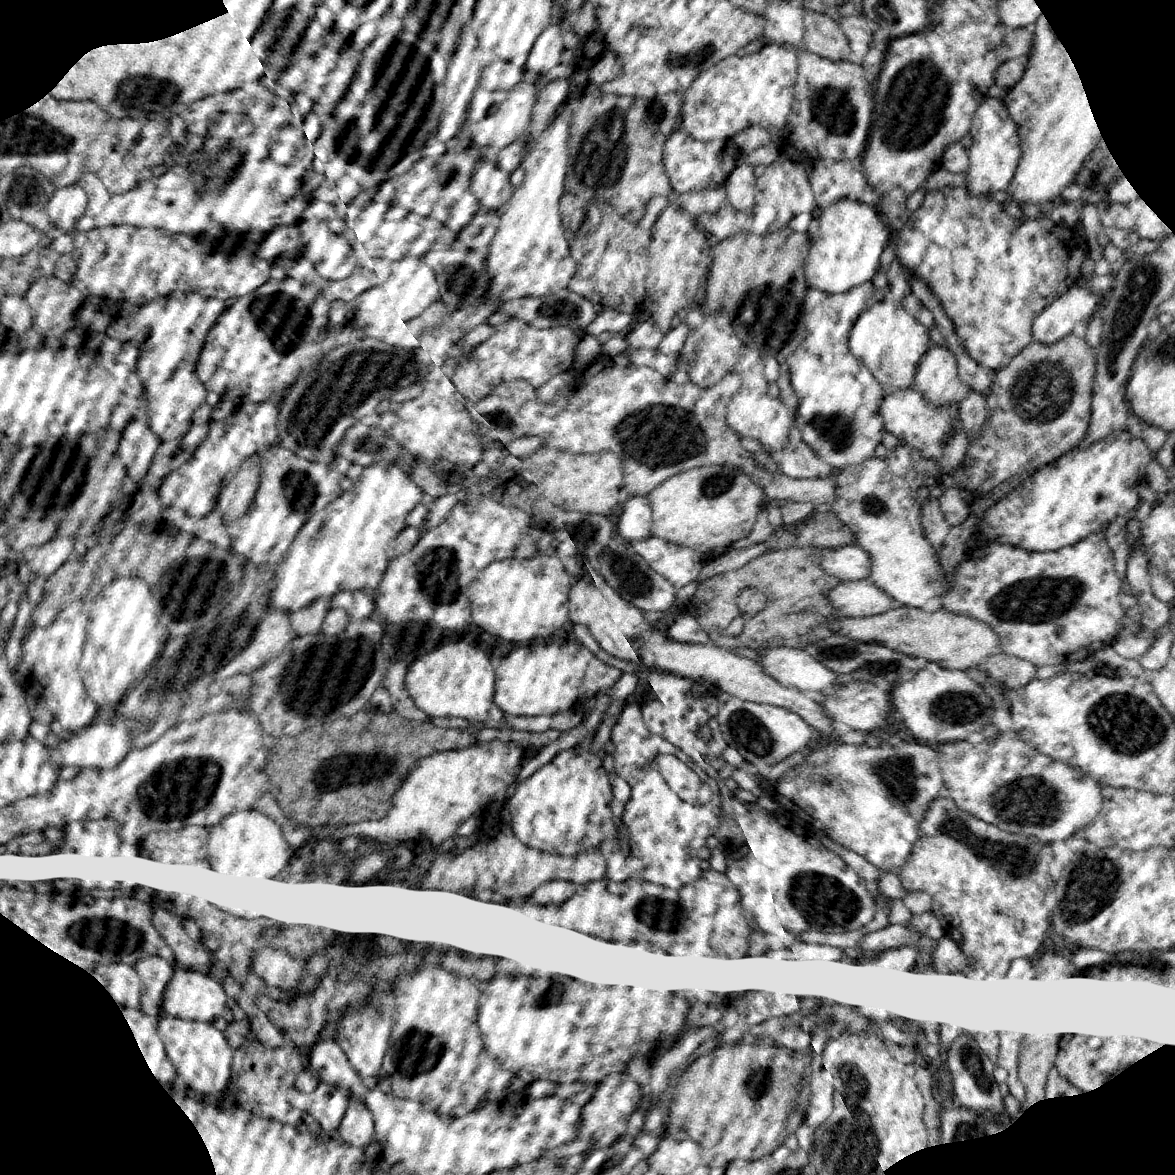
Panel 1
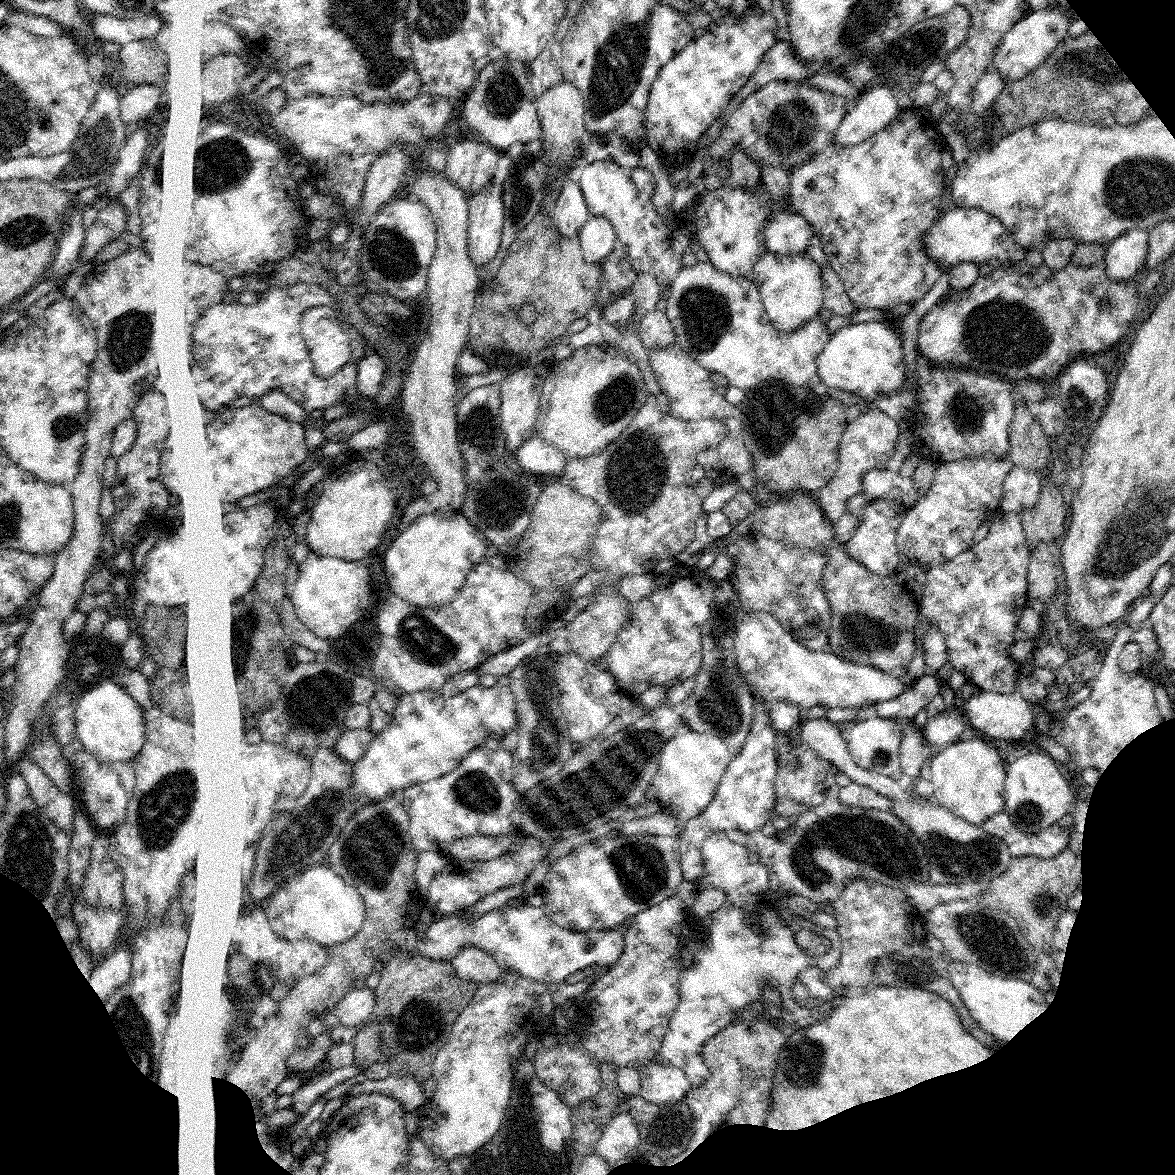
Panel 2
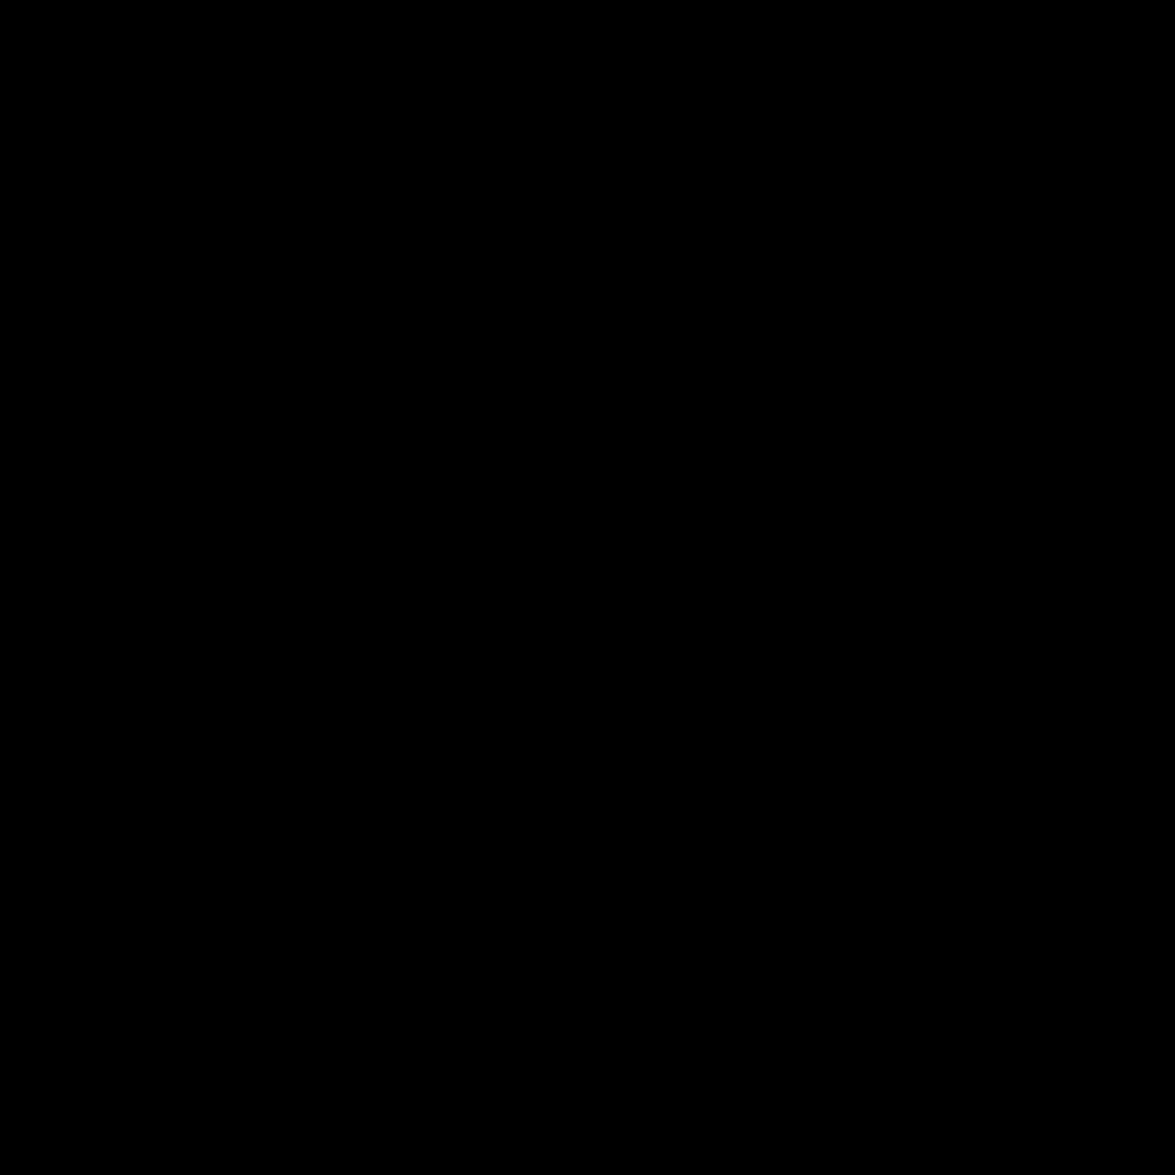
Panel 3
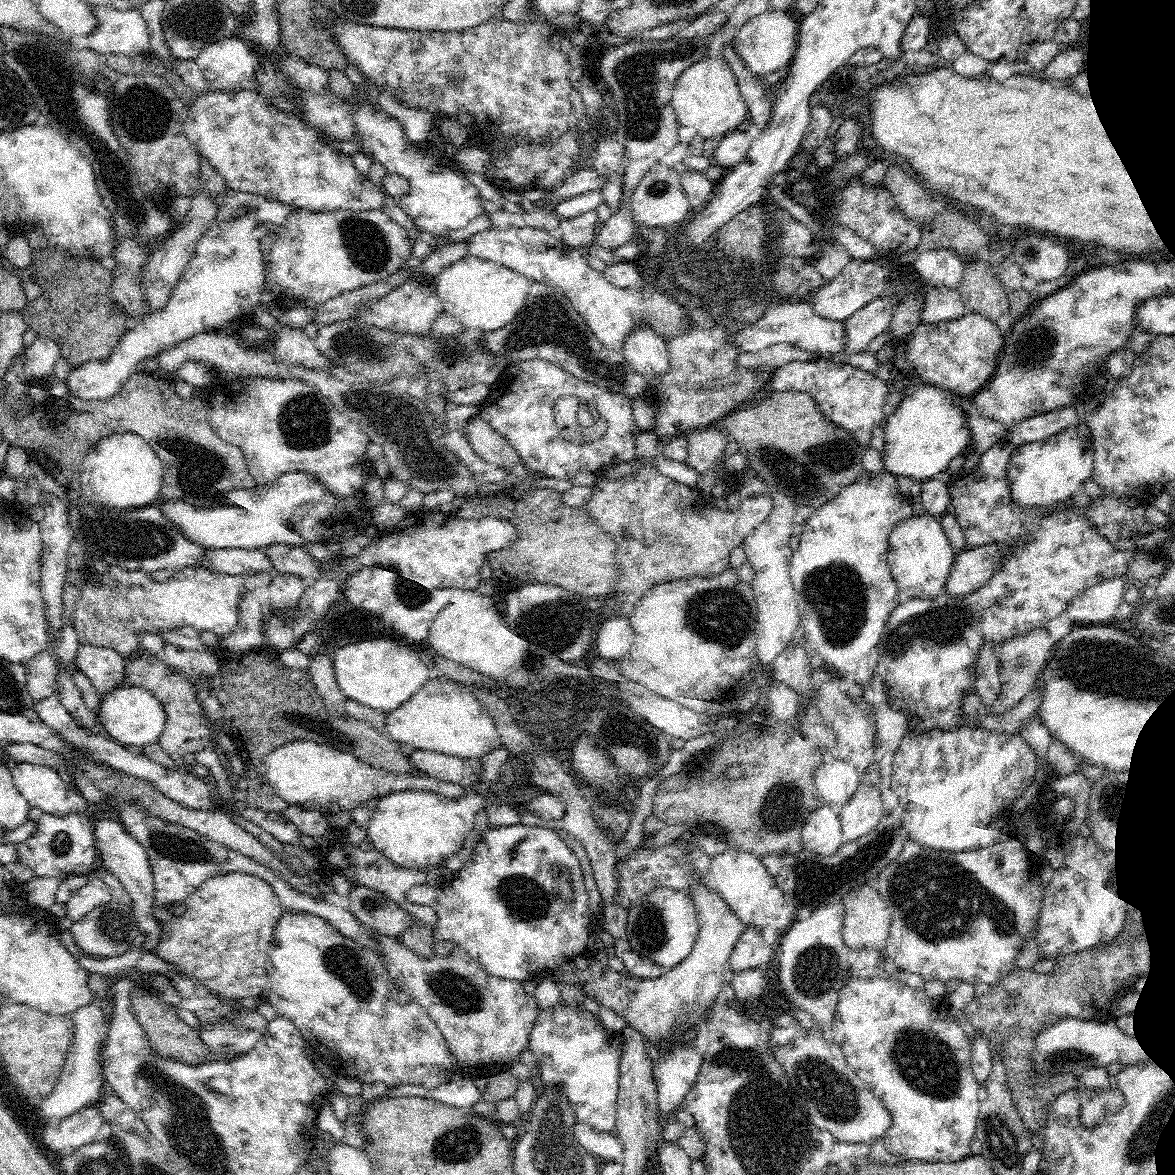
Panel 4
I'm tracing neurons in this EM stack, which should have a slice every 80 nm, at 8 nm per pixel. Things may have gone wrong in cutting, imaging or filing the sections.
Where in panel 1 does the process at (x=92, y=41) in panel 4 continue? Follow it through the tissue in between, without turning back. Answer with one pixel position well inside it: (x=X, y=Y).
(x=16, y=238)

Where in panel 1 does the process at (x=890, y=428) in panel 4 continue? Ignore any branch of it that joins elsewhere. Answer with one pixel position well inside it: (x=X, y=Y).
(x=851, y=238)

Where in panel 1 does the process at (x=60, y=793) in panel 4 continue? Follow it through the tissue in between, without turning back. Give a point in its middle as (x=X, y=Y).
(x=193, y=995)

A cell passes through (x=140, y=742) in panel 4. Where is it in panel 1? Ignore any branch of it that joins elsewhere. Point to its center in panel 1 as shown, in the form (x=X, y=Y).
(x=246, y=850)

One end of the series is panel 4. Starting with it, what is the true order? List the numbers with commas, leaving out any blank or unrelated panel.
4, 2, 1

